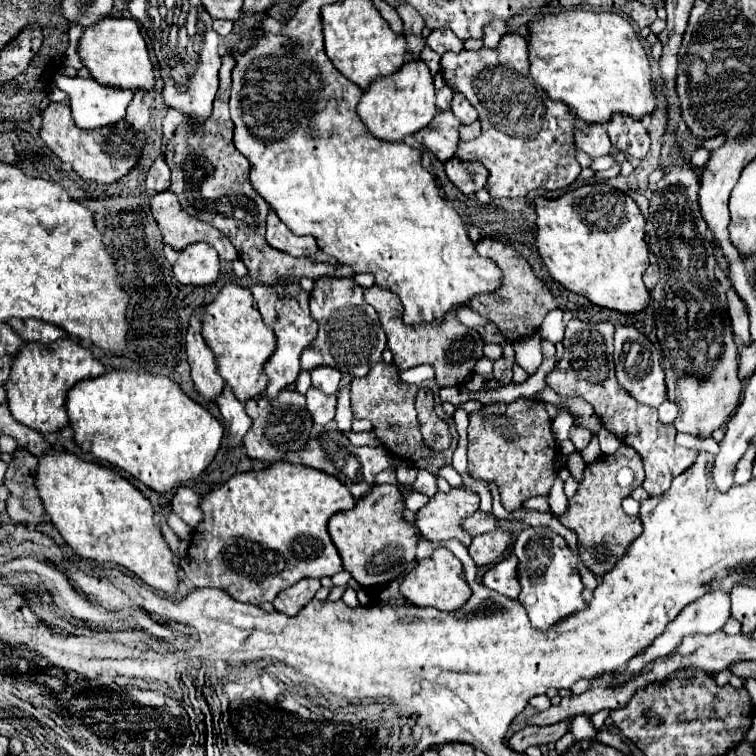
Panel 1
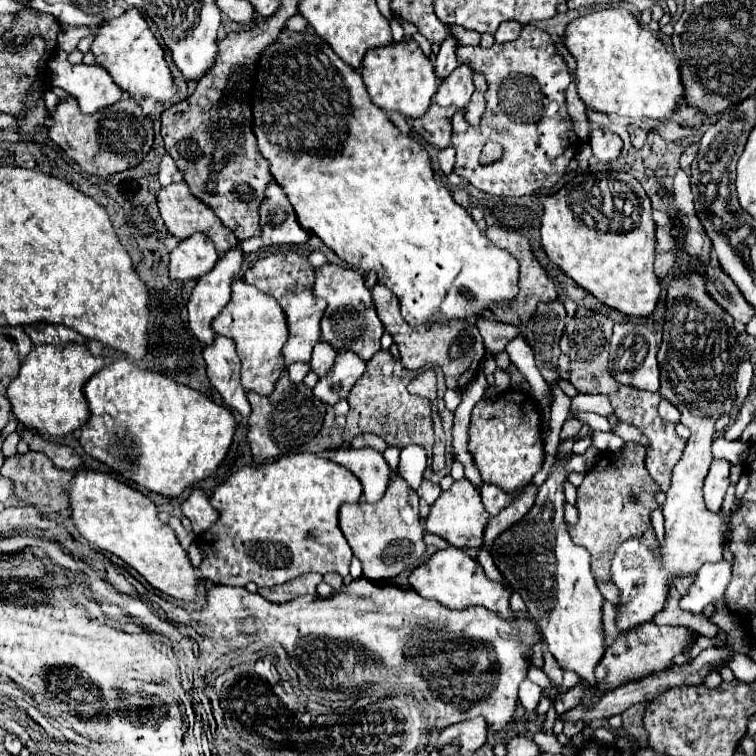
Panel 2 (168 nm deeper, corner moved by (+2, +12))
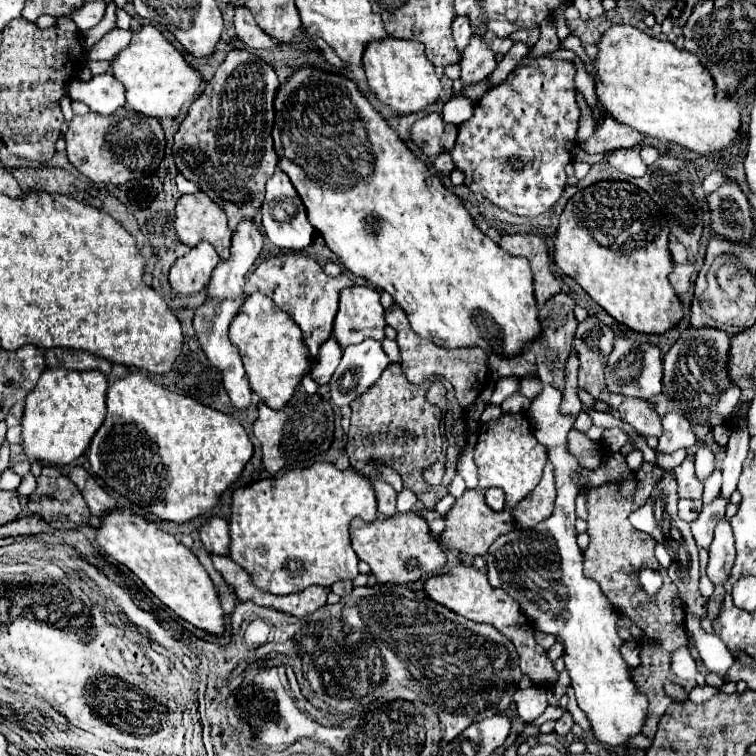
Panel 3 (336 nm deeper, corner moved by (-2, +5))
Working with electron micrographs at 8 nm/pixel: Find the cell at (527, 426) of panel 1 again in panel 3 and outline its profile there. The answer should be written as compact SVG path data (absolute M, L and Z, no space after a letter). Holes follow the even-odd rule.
M503 415L497 421L485 423L475 445L475 465L479 469L479 489L499 487L505 493L507 507L515 507L525 499L543 475L547 463L547 449L535 439L533 427L525 415Z

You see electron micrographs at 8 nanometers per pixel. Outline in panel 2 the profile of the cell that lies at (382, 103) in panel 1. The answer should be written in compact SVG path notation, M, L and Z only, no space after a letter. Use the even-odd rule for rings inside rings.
M415 40L397 42L383 48L373 48L363 58L363 82L371 102L385 112L397 112L407 118L419 118L427 112L433 94L437 92L437 76L431 60L423 54Z

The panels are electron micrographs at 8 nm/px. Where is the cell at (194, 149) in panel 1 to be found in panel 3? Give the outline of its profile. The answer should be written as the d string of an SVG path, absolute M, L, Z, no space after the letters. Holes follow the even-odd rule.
M233 49L207 83L203 95L189 107L187 119L175 135L173 155L177 169L227 213L231 229L237 227L241 217L257 215L263 205L265 183L277 169L279 159L271 137L277 89L277 73L263 59Z

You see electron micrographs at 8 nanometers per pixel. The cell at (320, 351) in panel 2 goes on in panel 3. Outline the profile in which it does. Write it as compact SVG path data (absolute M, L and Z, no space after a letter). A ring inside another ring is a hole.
M329 337L329 339L321 345L319 355L317 355L317 359L313 361L313 369L311 369L309 375L311 375L319 385L327 385L329 379L331 379L331 375L333 375L333 371L335 371L337 365L339 365L339 361L341 361L341 347L339 347L339 343L337 343L333 337Z

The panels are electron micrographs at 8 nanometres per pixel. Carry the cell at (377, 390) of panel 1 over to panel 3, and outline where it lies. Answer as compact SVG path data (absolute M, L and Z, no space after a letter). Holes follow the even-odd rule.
M391 363L373 387L361 395L361 399L355 399L351 403L351 427L347 431L347 455L351 459L351 467L365 475L365 477L377 477L381 471L373 465L383 463L391 469L395 469L405 487L415 491L415 495L425 503L429 511L435 511L435 503L447 495L447 487L431 487L423 481L423 469L433 465L437 457L441 455L441 411L433 403L425 399L425 391L429 389L429 383L417 387L409 383L403 375L403 369L399 363Z

